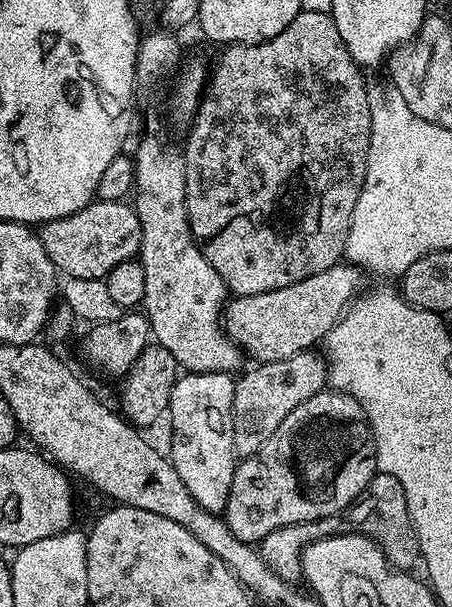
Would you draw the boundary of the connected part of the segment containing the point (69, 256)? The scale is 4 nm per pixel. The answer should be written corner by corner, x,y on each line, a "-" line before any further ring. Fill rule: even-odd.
93,201
78,209
78,213
70,213
70,217
43,224
38,234
50,261
61,276
104,280
114,265
122,265
122,261
139,256
142,225
135,206
127,202

